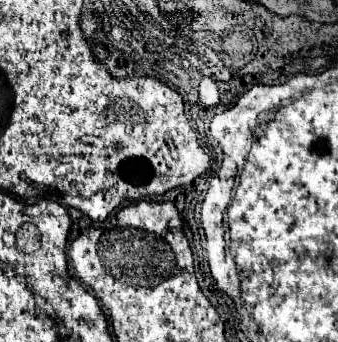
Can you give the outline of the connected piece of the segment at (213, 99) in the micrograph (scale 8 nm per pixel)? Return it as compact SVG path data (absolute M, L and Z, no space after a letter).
M203 78L199 84L199 102L205 108L213 108L219 104L219 88L211 78Z

